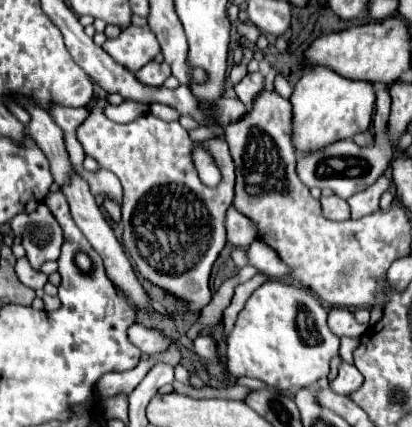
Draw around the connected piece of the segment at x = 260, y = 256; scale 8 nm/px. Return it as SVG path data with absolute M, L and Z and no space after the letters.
M258 239L248 247L248 257L250 257L250 265L254 265L258 271L268 273L270 277L280 277L280 279L290 277L288 265L282 265L276 251L272 247L266 247Z

